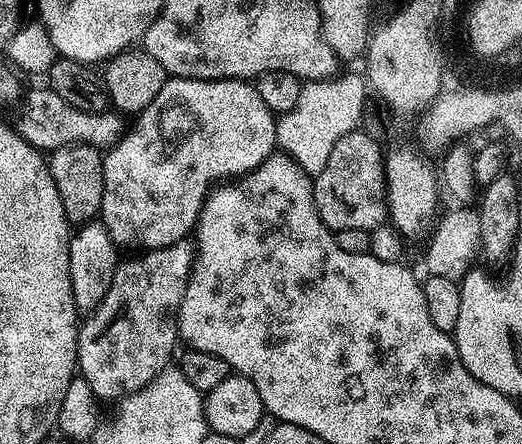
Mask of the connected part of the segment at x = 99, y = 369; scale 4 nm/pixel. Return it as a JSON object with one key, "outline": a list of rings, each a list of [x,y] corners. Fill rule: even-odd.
{"outline":[[[181,239],[175,245],[167,245],[160,247],[154,251],[145,251],[144,253],[137,253],[134,259],[118,262],[115,269],[115,277],[111,281],[111,289],[107,289],[107,297],[103,297],[101,304],[95,310],[88,312],[84,316],[83,322],[80,324],[77,333],[77,366],[79,368],[80,378],[87,381],[87,385],[91,385],[91,389],[97,395],[98,400],[105,401],[105,399],[114,399],[120,401],[127,395],[133,395],[139,389],[145,386],[156,378],[161,371],[166,370],[170,366],[169,363],[173,359],[173,350],[179,347],[179,336],[177,334],[177,314],[179,307],[184,299],[184,293],[190,283],[190,276],[194,270],[195,247],[189,239]]]}

